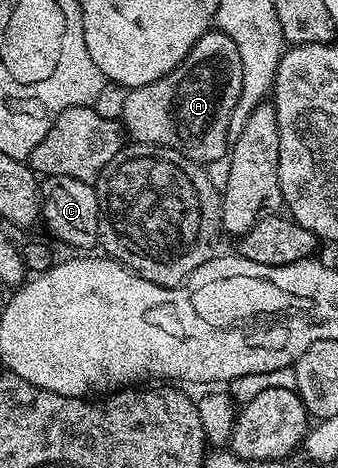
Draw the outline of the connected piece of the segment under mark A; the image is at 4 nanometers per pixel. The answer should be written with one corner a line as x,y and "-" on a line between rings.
211,28
191,48
189,57
176,66
167,76
155,80
151,84
134,86
129,90
127,105
123,108
120,121
134,143
146,142
148,146
166,146
193,162
217,164
226,157
231,146
229,125
231,112
235,112
235,100
239,100
239,92
243,88
243,64
239,60
239,48
231,36
222,30

